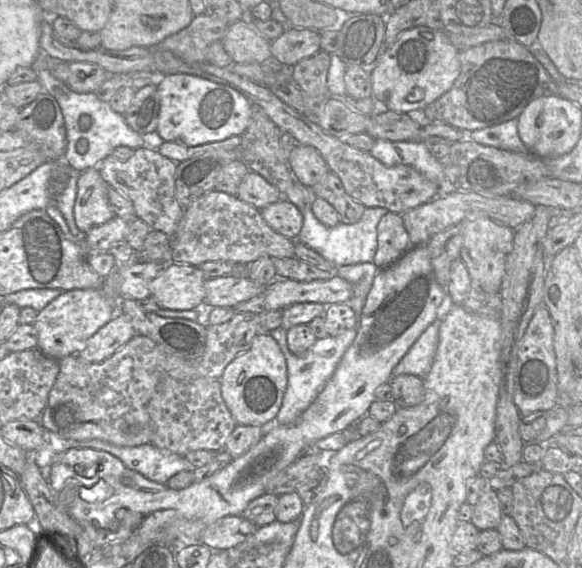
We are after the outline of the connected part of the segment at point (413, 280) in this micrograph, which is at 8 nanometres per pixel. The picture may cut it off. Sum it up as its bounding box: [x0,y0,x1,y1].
[49,245,445,549]

